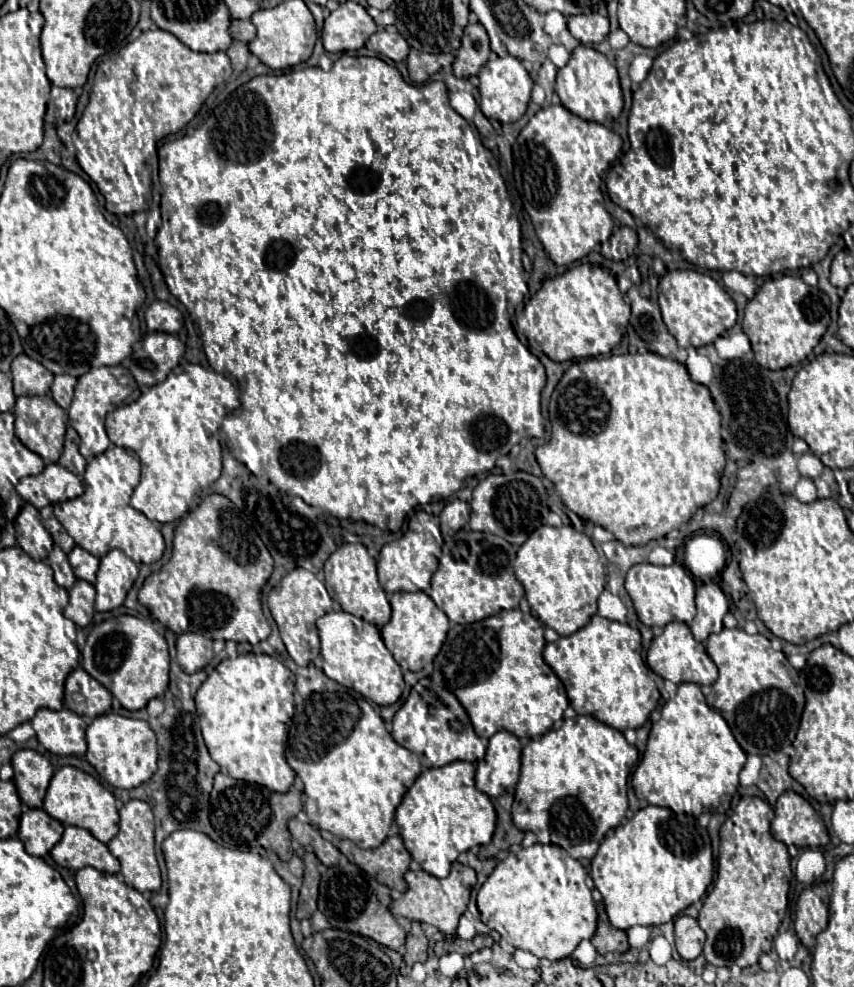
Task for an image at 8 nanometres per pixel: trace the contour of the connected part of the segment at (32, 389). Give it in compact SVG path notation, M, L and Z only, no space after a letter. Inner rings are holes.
M17 355L11 363L13 373L13 391L17 397L21 395L47 395L53 383L53 373L47 371L35 359L27 355Z

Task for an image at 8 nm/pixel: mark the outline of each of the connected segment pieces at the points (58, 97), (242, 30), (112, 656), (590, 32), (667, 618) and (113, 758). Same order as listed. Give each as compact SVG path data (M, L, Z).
M52 86L50 91L49 103L45 113L45 123L51 125L63 125L65 121L74 118L77 105L77 95L73 89L59 89Z
M233 19L233 21L231 21L231 27L229 27L229 33L231 33L233 39L243 41L243 43L249 43L249 41L255 37L255 25L253 25L251 21Z
M119 615L95 625L81 651L83 669L119 699L127 711L143 709L153 697L161 697L169 683L169 651L165 637L151 621Z
M599 13L571 15L567 17L567 27L583 45L597 45L609 35L609 19Z
M651 563L633 565L625 575L625 589L633 601L639 621L647 627L665 627L671 621L689 623L695 615L695 585L691 575L681 565L657 567Z
M105 713L87 727L87 761L103 781L119 789L133 789L145 783L157 771L157 739L147 721Z

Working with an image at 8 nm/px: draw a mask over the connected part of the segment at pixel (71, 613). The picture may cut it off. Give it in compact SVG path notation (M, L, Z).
M77 581L69 589L69 605L65 607L65 617L73 623L85 627L95 613L95 587L87 581Z

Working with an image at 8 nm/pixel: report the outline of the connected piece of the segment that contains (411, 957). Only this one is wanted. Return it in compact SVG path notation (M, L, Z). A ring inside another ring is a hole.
M413 923L411 931L407 933L407 943L405 943L405 953L403 953L403 961L407 965L413 965L417 961L425 961L427 959L427 937L421 929L421 923Z

